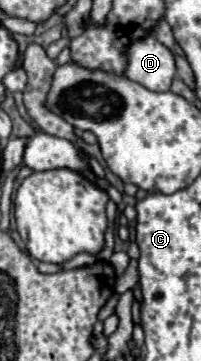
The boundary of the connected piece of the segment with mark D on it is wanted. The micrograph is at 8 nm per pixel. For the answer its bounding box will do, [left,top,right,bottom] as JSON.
[126,37,176,91]

